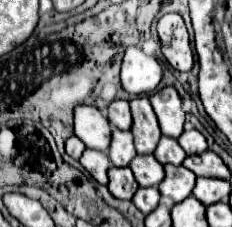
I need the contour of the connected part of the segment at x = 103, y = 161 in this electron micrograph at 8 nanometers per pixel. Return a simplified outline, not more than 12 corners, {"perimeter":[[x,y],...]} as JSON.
{"perimeter":[[86,149],[82,167],[102,185],[108,185],[110,159]]}

